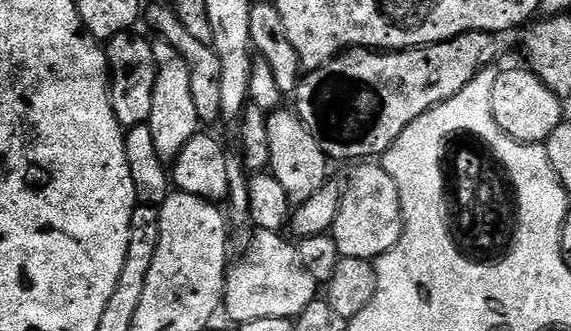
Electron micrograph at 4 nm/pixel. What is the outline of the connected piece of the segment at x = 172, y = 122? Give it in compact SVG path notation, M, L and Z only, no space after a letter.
M158 39L152 44L152 55L158 64L158 74L152 99L152 115L148 124L160 159L172 163L178 158L180 151L184 151L188 139L192 139L200 132L196 99L192 97L192 79L188 63L184 63L180 51L176 51L172 43Z

